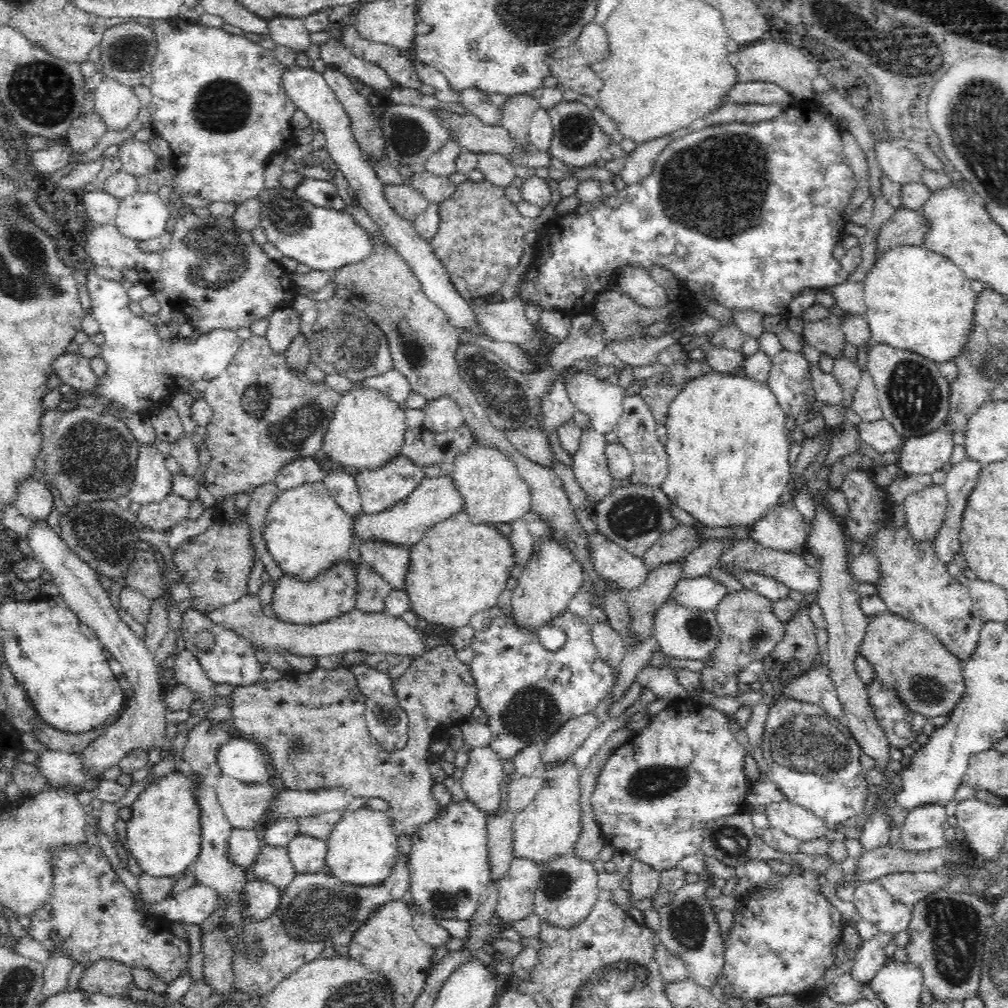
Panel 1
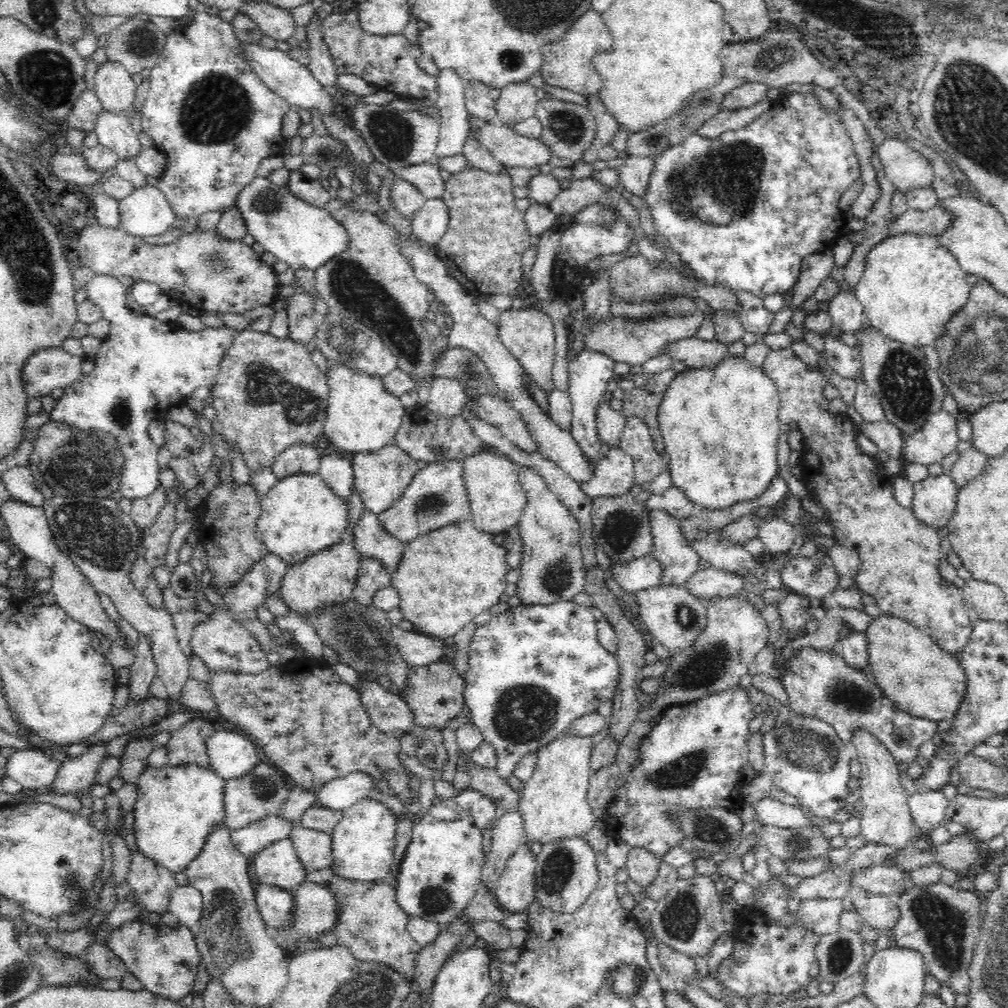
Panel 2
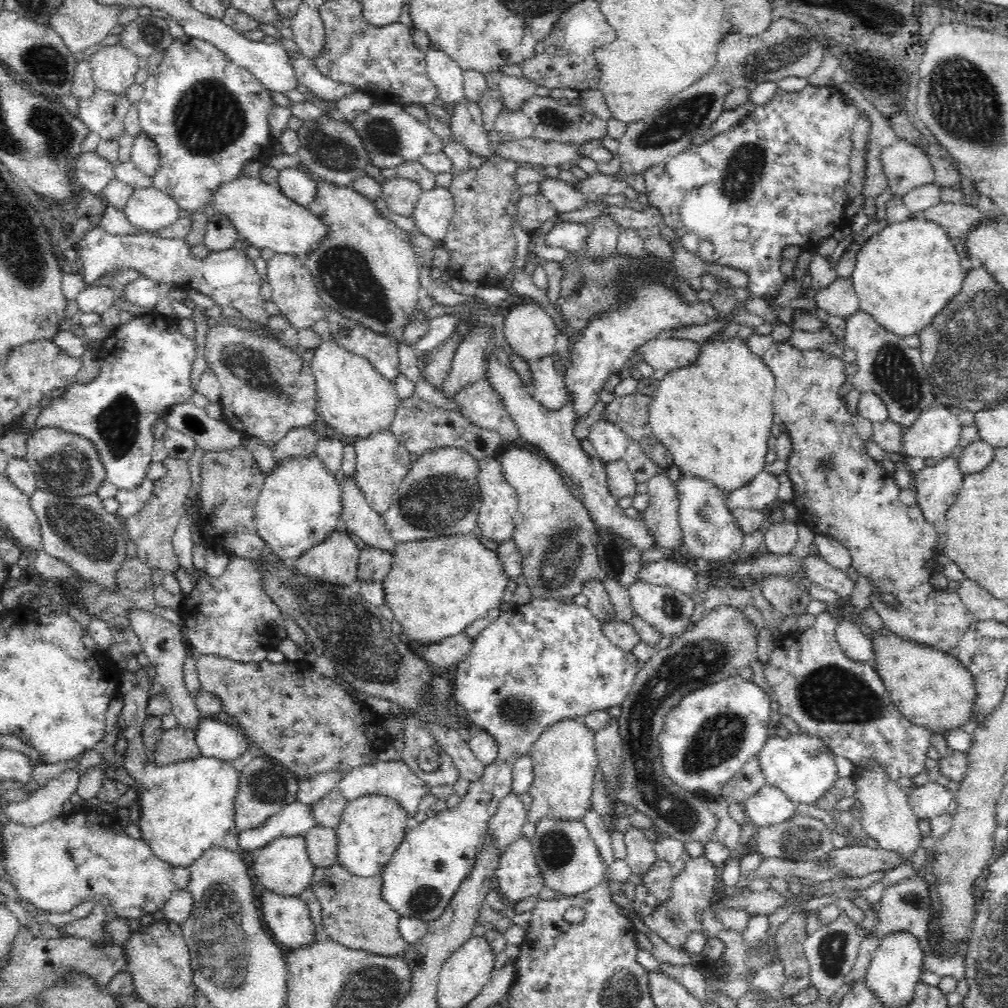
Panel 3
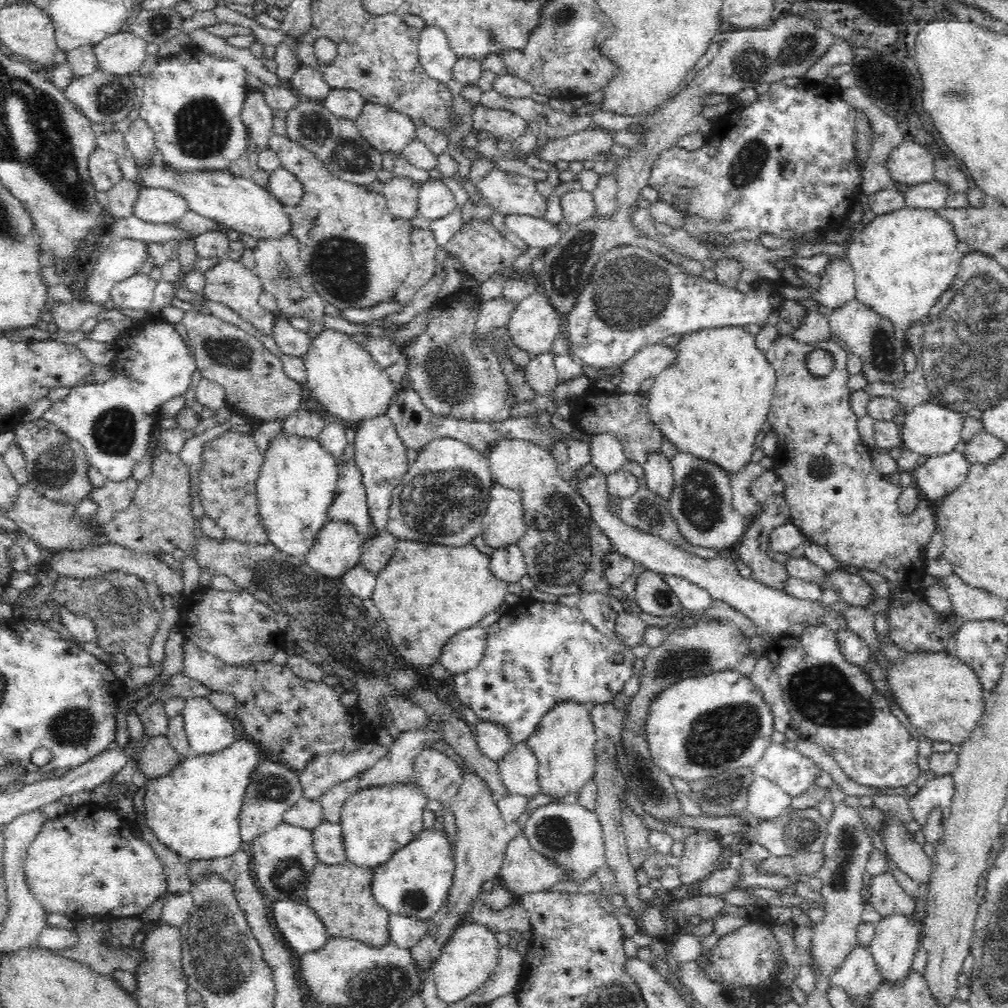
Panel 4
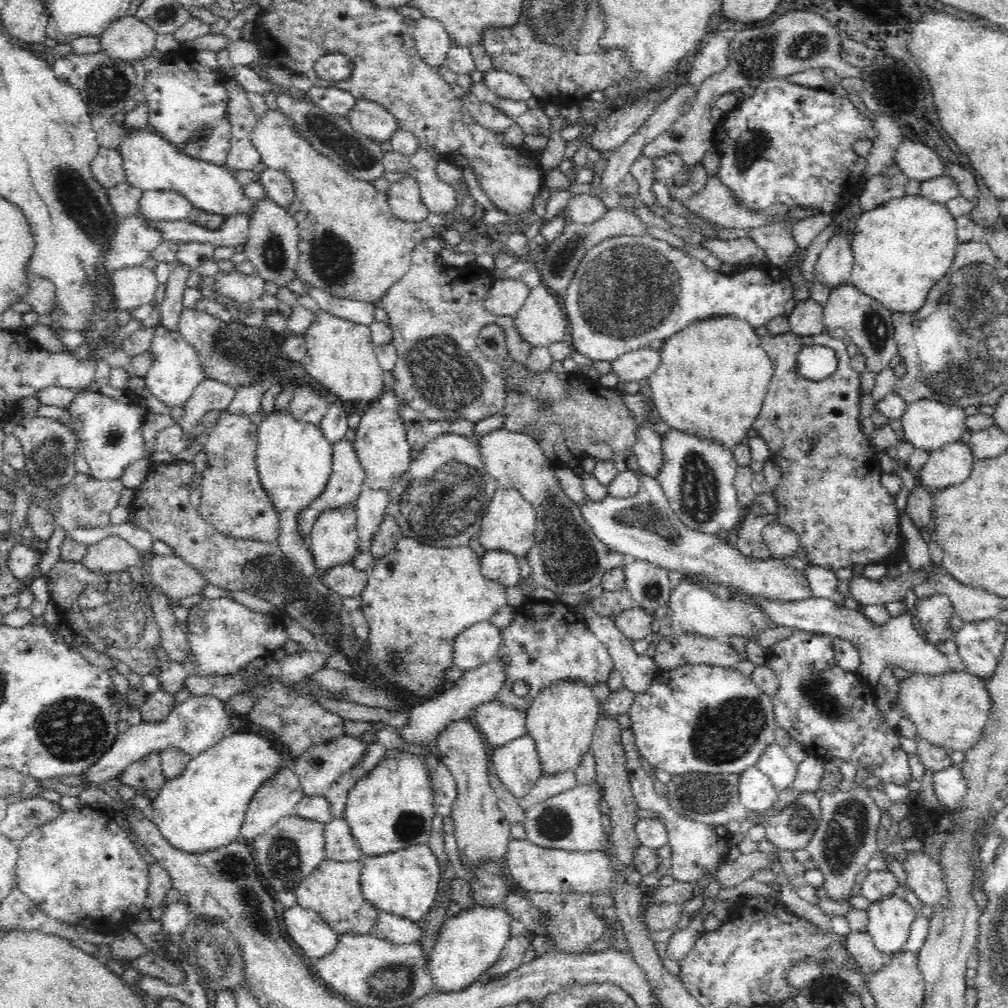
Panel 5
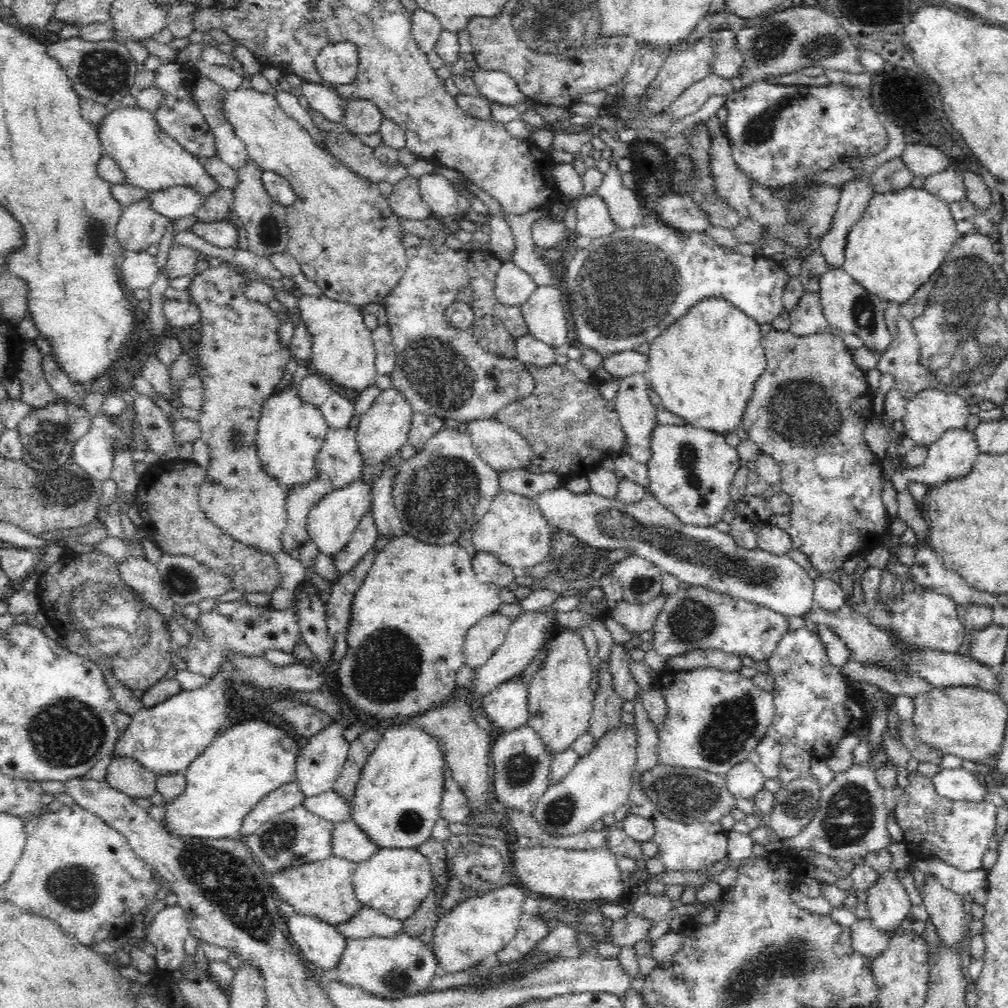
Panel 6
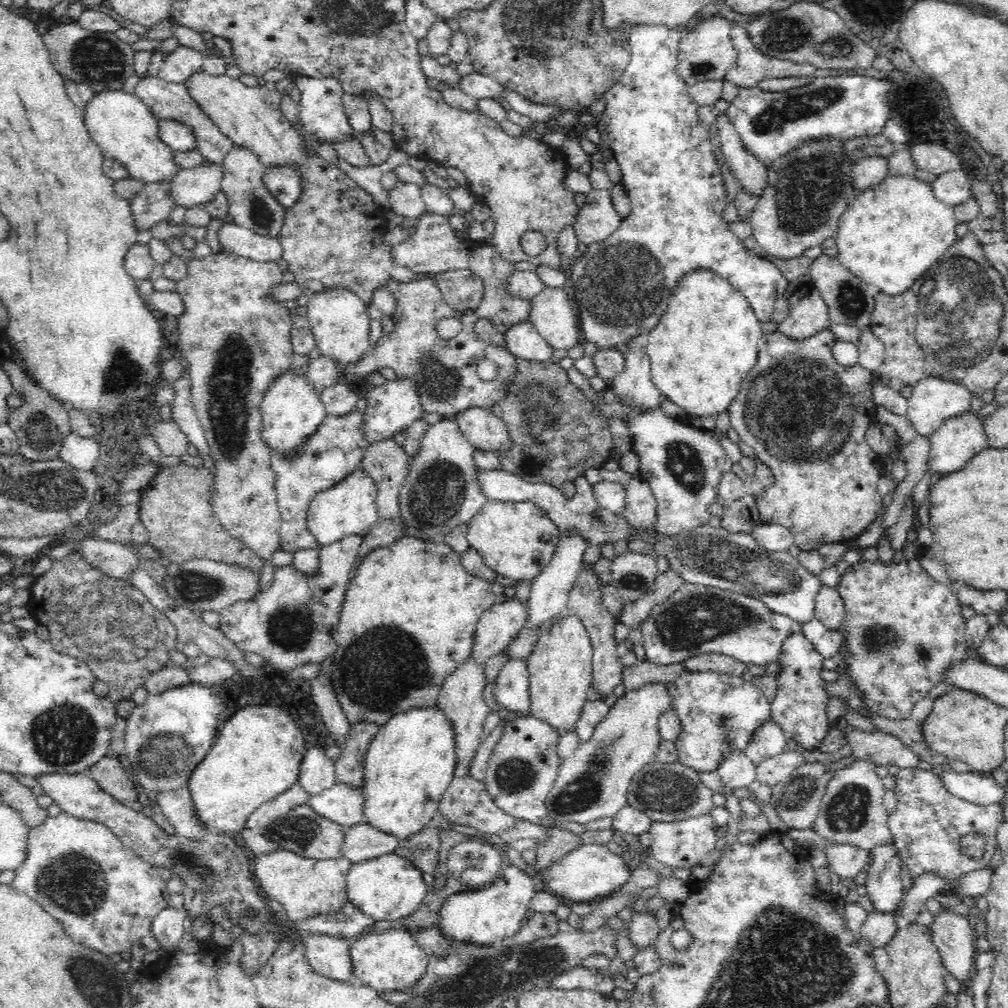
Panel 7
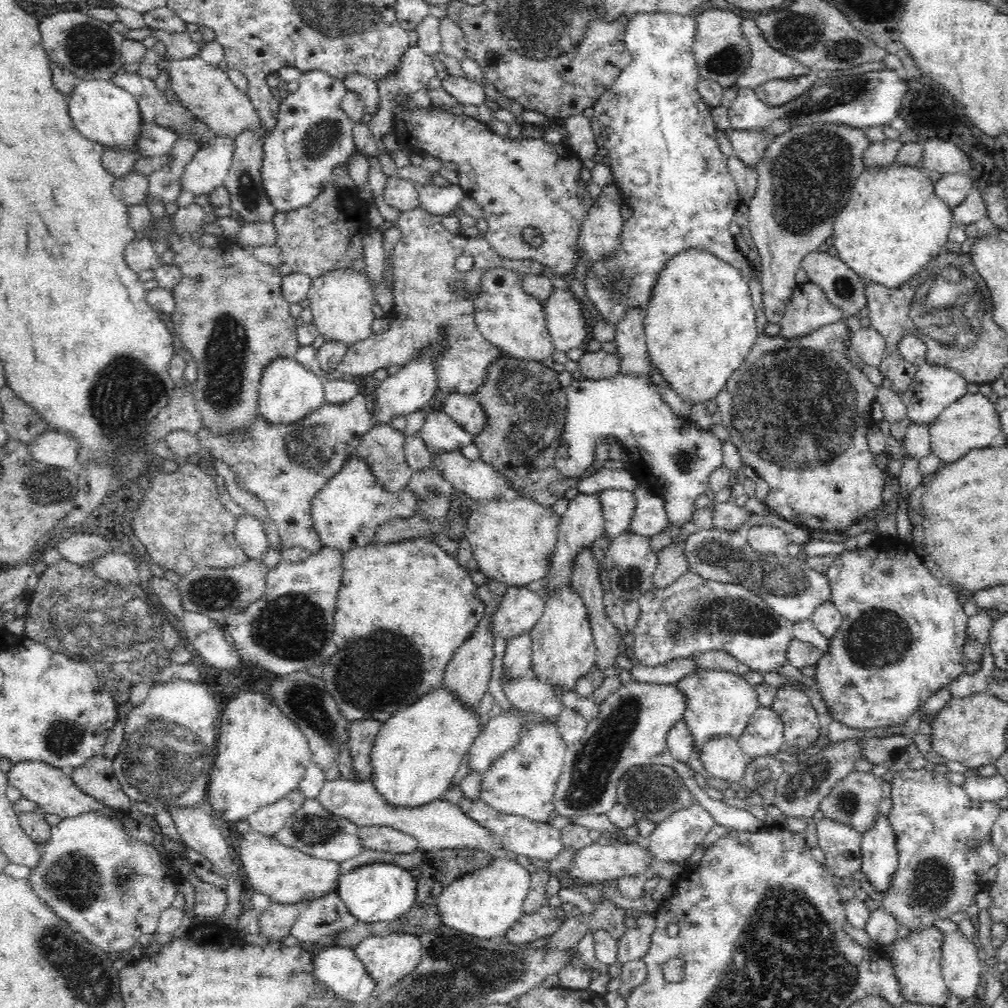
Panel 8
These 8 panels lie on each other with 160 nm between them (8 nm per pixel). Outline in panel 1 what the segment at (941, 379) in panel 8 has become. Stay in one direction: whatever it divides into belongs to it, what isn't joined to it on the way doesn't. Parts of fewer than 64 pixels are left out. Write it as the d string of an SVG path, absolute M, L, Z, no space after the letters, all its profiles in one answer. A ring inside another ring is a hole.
M946 426L942 431L904 439L897 456L899 470L907 475L938 472L950 460L955 447L953 439Z

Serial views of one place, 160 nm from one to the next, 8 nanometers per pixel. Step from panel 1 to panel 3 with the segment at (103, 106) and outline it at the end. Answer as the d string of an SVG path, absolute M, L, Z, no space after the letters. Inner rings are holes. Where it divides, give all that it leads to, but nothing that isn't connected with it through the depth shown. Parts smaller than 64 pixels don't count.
M117 43L101 47L88 61L97 90L110 96L126 96L139 69L137 56Z

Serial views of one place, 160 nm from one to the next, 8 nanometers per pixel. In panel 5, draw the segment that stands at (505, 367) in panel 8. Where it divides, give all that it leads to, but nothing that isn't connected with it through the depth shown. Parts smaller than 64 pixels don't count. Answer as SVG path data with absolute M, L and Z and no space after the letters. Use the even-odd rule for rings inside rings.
M488 324L484 326L480 332L480 336L476 338L478 348L482 351L486 357L502 367L510 367L508 370L508 380L505 380L505 392L506 406L504 408L504 415L506 415L505 430L523 433L526 430L526 426L532 426L532 423L536 423L537 426L543 426L545 430L544 437L534 437L538 442L543 444L546 457L552 461L552 463L561 465L568 464L570 462L579 462L581 464L588 465L589 458L586 453L588 446L592 443L603 442L611 446L613 450L614 460L626 460L634 454L634 446L637 444L637 436L640 434L641 429L654 428L653 419L648 417L640 418L636 414L632 413L632 410L626 406L624 402L624 396L622 391L618 391L617 387L603 387L599 381L592 380L578 380L578 376L570 376L570 372L565 371L562 373L554 373L548 370L544 375L533 375L525 367L525 363L514 361L507 352L505 343L505 333L503 328L497 324ZM550 399L550 403L554 405L554 408L550 410L540 410L539 400Z

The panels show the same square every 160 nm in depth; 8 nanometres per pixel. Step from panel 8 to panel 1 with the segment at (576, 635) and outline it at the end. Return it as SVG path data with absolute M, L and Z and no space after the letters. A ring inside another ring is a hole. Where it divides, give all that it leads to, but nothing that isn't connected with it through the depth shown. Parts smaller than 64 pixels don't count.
M572 760L564 765L543 771L542 778L547 778L548 786L530 802L524 810L517 812L514 820L513 853L517 858L525 858L542 866L571 854L578 840L580 824L579 778L580 771Z

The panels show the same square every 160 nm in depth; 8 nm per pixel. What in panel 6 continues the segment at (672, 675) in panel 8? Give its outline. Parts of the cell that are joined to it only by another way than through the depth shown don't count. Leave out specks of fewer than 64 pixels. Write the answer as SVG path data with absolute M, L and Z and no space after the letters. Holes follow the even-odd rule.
M614 643L611 653L610 677L612 689L624 702L634 702L638 690L635 677L628 669L626 646Z

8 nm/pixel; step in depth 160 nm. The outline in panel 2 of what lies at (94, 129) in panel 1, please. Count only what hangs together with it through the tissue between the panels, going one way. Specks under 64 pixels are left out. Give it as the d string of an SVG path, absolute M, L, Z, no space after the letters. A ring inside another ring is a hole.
M87 89L82 92L82 96L78 98L78 102L74 104L72 112L65 121L70 128L74 128L78 132L84 132L84 134L90 134L90 132L94 132L102 110L102 103L98 100L93 89Z

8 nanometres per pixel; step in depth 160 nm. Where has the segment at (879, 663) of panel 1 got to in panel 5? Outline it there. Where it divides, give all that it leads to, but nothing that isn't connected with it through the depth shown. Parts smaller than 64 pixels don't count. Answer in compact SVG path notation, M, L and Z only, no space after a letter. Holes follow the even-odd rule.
M948 670L942 674L908 671L908 676L898 682L898 698L903 713L916 724L918 737L954 751L964 752L977 743L992 710L987 686L965 670Z

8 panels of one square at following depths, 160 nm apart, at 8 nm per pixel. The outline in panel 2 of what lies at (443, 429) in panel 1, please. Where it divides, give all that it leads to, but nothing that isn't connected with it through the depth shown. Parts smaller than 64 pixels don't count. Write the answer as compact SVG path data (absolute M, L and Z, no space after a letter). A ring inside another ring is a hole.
M437 377L430 389L426 407L436 418L454 418L462 415L469 399L469 393L457 380Z

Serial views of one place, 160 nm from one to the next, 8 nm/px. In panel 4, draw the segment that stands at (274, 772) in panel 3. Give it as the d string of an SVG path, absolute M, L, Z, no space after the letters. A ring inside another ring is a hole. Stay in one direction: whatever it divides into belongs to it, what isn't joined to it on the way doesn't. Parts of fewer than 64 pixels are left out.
M266 758L256 766L250 780L247 782L241 813L239 816L240 834L242 840L253 842L262 833L282 823L283 812L296 804L303 797L303 790L297 772Z

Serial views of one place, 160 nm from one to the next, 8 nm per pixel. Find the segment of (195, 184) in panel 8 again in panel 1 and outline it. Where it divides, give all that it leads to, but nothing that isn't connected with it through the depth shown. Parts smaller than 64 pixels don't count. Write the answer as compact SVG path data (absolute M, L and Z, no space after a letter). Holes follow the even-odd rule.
M140 193L119 202L115 224L133 243L163 236L171 209L156 193Z

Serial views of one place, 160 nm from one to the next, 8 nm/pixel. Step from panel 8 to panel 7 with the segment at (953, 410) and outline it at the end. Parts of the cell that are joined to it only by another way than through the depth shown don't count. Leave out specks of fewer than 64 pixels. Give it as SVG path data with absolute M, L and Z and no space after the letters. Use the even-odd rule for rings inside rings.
M973 411L956 416L956 418L946 418L943 426L929 438L929 441L929 461L925 472L932 472L935 478L959 472L960 468L966 467L966 464L978 452L982 452L989 446L986 437L984 437L983 418Z

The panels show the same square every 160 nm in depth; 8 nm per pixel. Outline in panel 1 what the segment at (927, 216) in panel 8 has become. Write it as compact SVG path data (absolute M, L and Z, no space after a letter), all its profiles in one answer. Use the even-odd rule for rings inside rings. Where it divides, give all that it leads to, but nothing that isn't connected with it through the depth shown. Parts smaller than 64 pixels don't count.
M898 246L878 258L868 272L865 282L866 310L862 314L871 330L872 345L886 344L902 350L910 350L935 363L954 362L974 332L976 302L979 296L972 291L971 281L965 272L947 256L930 252L922 246Z

